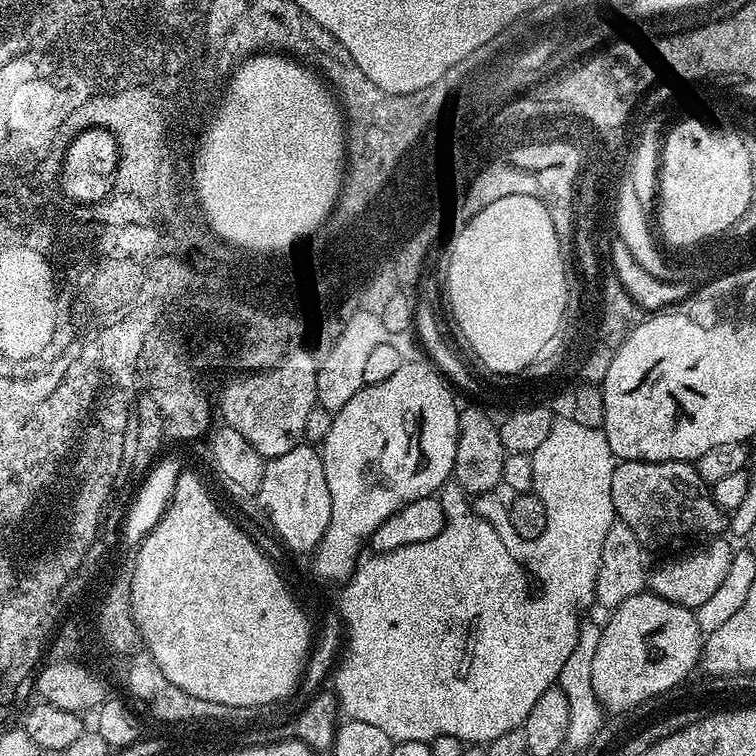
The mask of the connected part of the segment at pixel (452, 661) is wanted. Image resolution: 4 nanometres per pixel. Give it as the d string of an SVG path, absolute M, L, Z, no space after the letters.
M567 418L557 419L553 423L550 434L546 434L542 446L538 446L538 450L531 453L531 457L534 462L532 487L534 495L546 506L546 530L542 530L537 540L523 541L519 545L521 548L517 550L516 556L508 549L507 542L500 537L499 530L490 521L483 520L472 509L471 502L473 501L469 493L465 492L464 487L461 484L449 482L442 489L444 502L442 534L430 538L430 542L414 542L414 546L398 546L398 550L369 555L369 560L365 564L363 561L352 573L352 579L343 585L344 593L340 596L338 611L343 620L346 643L339 654L330 684L333 684L331 687L334 689L340 711L347 719L378 726L378 730L382 730L382 734L386 734L393 742L398 740L427 740L430 742L442 734L450 734L469 745L484 746L498 738L499 735L505 734L506 731L521 727L524 719L530 714L530 710L534 710L534 702L538 702L538 698L542 698L542 694L546 694L546 690L559 681L562 666L566 663L564 648L556 648L556 640L524 640L524 632L498 632L498 594L506 594L504 600L510 606L520 606L520 610L532 610L537 601L528 593L528 576L524 573L525 568L530 575L537 576L541 586L544 587L544 597L539 597L538 603L549 618L552 620L582 620L581 614L584 614L588 607L593 606L596 599L595 579L598 578L599 560L602 558L602 544L605 541L606 532L617 521L614 502L610 498L610 478L614 474L618 460L610 450L603 428L578 426L578 422Z

